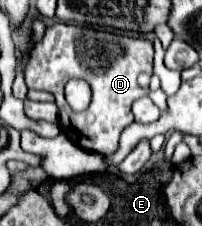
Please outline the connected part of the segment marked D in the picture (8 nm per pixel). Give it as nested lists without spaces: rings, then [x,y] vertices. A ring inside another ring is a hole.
[[[55,22],[31,50],[25,66],[25,84],[29,90],[45,90],[55,96],[59,106],[59,126],[71,140],[85,150],[107,156],[117,152],[121,132],[133,122],[131,104],[149,92],[151,74],[153,42]],[[71,78],[85,78],[93,86],[93,102],[87,112],[75,114],[63,96],[63,88]]]

